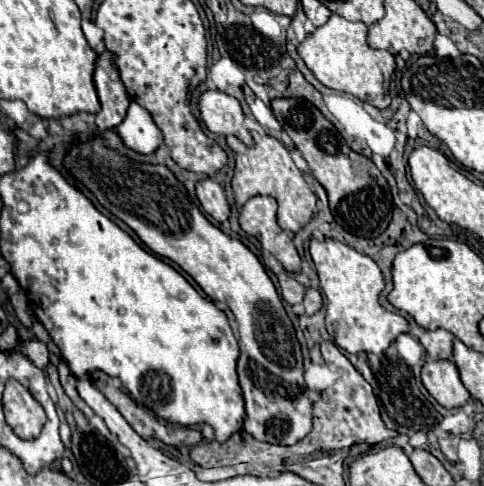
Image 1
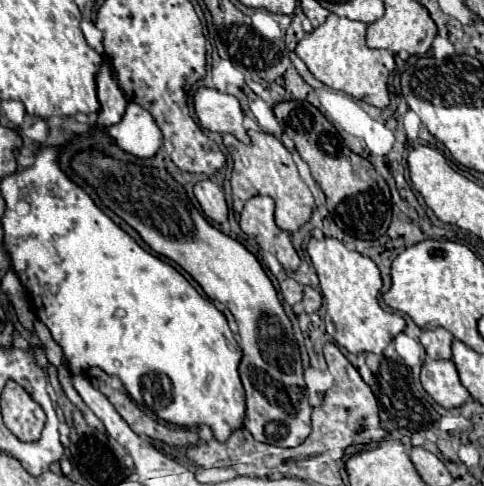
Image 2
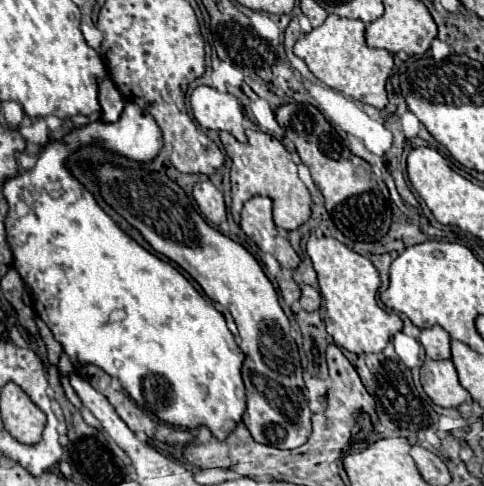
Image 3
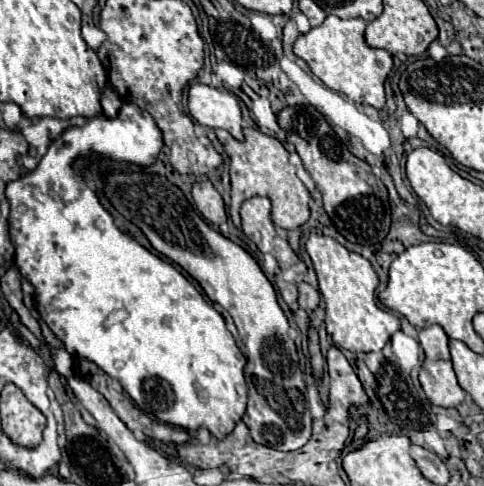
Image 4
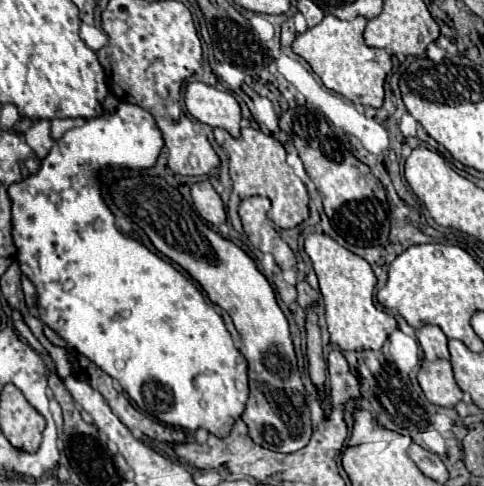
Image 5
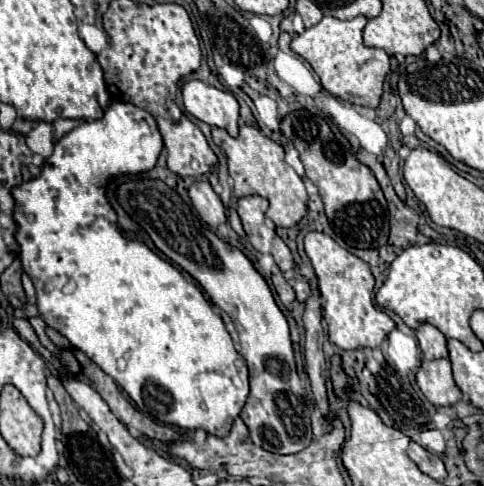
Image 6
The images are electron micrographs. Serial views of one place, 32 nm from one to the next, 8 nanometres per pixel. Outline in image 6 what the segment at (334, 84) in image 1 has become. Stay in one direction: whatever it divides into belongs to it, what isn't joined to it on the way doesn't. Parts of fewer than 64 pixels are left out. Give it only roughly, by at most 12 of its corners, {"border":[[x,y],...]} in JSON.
{"border":[[324,16],[290,42],[322,88],[376,108],[390,58],[366,16]]}

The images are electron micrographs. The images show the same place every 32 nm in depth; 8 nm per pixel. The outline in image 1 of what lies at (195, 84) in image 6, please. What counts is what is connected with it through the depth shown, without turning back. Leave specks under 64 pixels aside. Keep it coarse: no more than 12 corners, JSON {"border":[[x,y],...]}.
{"border":[[220,90],[200,94],[200,120],[210,132],[246,146],[242,106]]}

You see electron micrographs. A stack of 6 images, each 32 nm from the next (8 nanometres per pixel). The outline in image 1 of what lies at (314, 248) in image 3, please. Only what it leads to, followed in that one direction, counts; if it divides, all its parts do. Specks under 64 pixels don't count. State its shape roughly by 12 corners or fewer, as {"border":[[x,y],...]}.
{"border":[[332,238],[308,250],[326,330],[352,354],[382,354],[408,330],[378,302],[370,256]]}

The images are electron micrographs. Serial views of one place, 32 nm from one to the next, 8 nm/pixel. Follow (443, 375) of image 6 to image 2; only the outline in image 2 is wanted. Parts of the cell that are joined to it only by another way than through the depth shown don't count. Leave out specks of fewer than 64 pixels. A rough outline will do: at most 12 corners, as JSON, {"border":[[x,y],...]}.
{"border":[[426,360],[424,390],[442,408],[468,400],[452,360]]}

